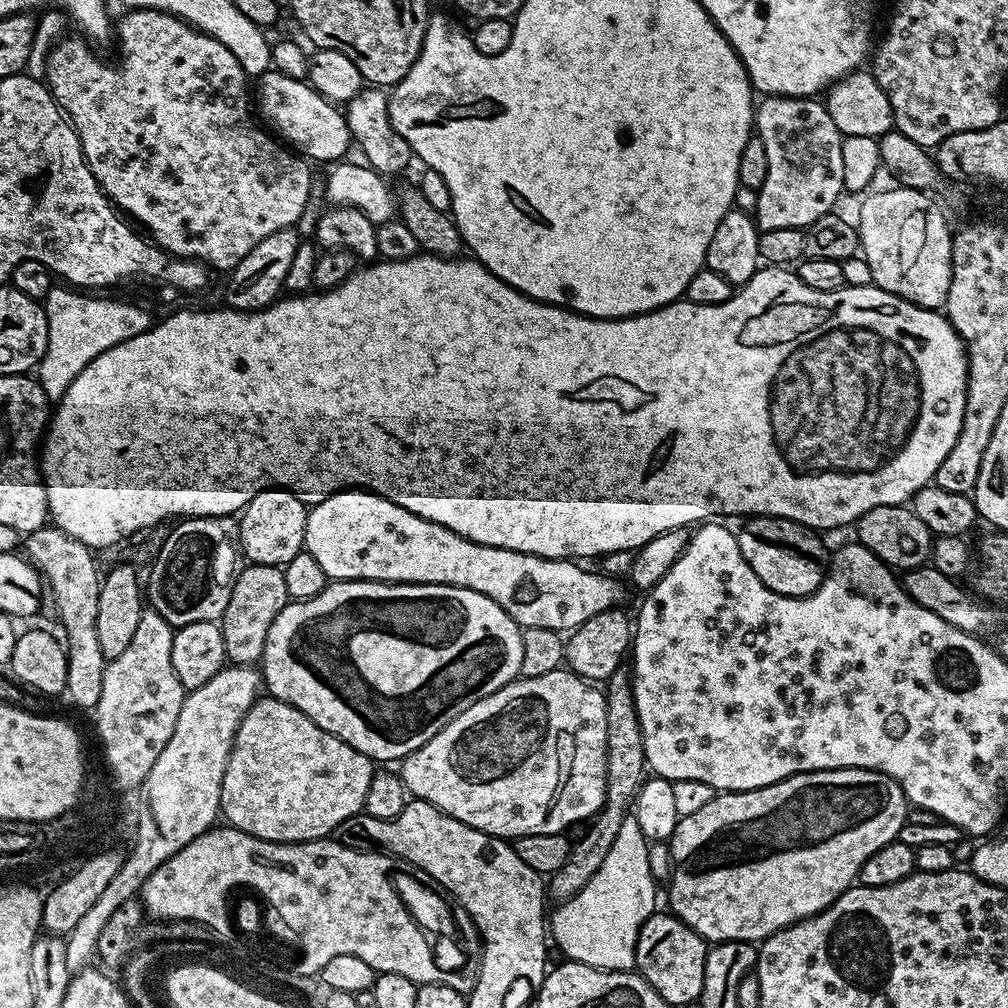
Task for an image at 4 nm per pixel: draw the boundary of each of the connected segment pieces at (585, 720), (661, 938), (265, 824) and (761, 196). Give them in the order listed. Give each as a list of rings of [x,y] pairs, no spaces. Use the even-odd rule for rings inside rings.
[[[563,667],[554,669],[550,674],[542,674],[538,678],[525,680],[517,678],[511,680],[506,686],[499,688],[494,694],[474,702],[458,718],[454,718],[430,742],[426,742],[418,750],[404,757],[398,768],[398,775],[404,784],[404,791],[409,797],[424,800],[427,804],[433,804],[446,815],[458,818],[466,826],[474,830],[482,830],[488,836],[501,838],[517,838],[524,835],[552,834],[558,835],[571,829],[573,824],[588,822],[595,817],[604,805],[606,798],[606,702],[604,692],[595,683],[589,682],[577,676]]]
[[[657,910],[640,928],[636,943],[635,971],[666,998],[673,1006],[687,1006],[699,1000],[702,990],[702,974],[706,970],[706,954],[709,945],[690,926],[686,926],[671,911]]]
[[[271,698],[257,699],[252,705],[252,709],[244,715],[242,722],[236,731],[236,737],[232,743],[230,750],[230,758],[226,762],[226,774],[222,778],[222,794],[220,795],[220,811],[223,819],[231,827],[242,830],[251,836],[257,836],[263,840],[272,840],[275,844],[299,844],[305,840],[322,840],[333,835],[332,832],[339,824],[344,824],[348,819],[359,817],[364,807],[364,799],[370,788],[370,782],[374,773],[374,761],[362,754],[358,750],[351,748],[346,742],[342,742],[334,734],[330,734],[326,730],[322,730],[313,720],[306,714],[302,714],[302,710],[298,710],[294,706],[290,706],[281,700]]]
[[[764,96],[761,101],[761,104],[759,101],[758,107],[754,112],[754,132],[762,140],[762,146],[765,152],[765,164],[762,172],[764,173],[764,181],[758,184],[758,191],[756,193],[754,219],[757,229],[760,232],[765,232],[766,230],[809,228],[814,222],[818,222],[818,218],[829,215],[835,209],[832,207],[835,206],[836,199],[842,196],[844,192],[844,179],[842,178],[842,142],[844,141],[844,137],[841,136],[838,126],[834,126],[834,118],[830,118],[827,103],[821,102],[819,99],[811,96]]]

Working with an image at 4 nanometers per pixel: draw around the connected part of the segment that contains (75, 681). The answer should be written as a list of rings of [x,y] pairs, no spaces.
[[[45,526],[27,533],[22,540],[22,548],[27,559],[42,573],[43,579],[52,587],[52,600],[60,615],[60,624],[68,635],[66,651],[68,669],[64,692],[80,708],[95,709],[102,694],[102,674],[105,659],[98,644],[95,623],[98,617],[98,598],[101,573],[96,573],[93,549],[87,548],[78,538],[70,538],[61,528]]]

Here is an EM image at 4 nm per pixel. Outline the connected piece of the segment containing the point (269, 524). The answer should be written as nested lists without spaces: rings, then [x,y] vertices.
[[[275,486],[263,488],[238,516],[238,547],[243,559],[250,564],[265,564],[266,566],[282,566],[290,562],[294,554],[304,551],[308,510],[309,505],[303,504],[290,490]]]

